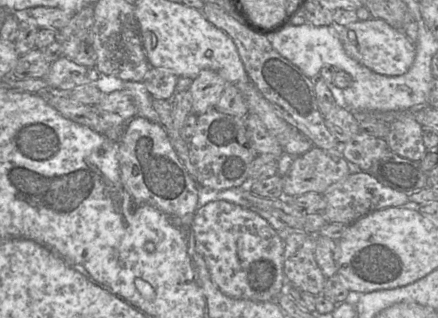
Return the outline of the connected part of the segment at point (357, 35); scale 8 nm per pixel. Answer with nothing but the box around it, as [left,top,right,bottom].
[332,17,416,76]

